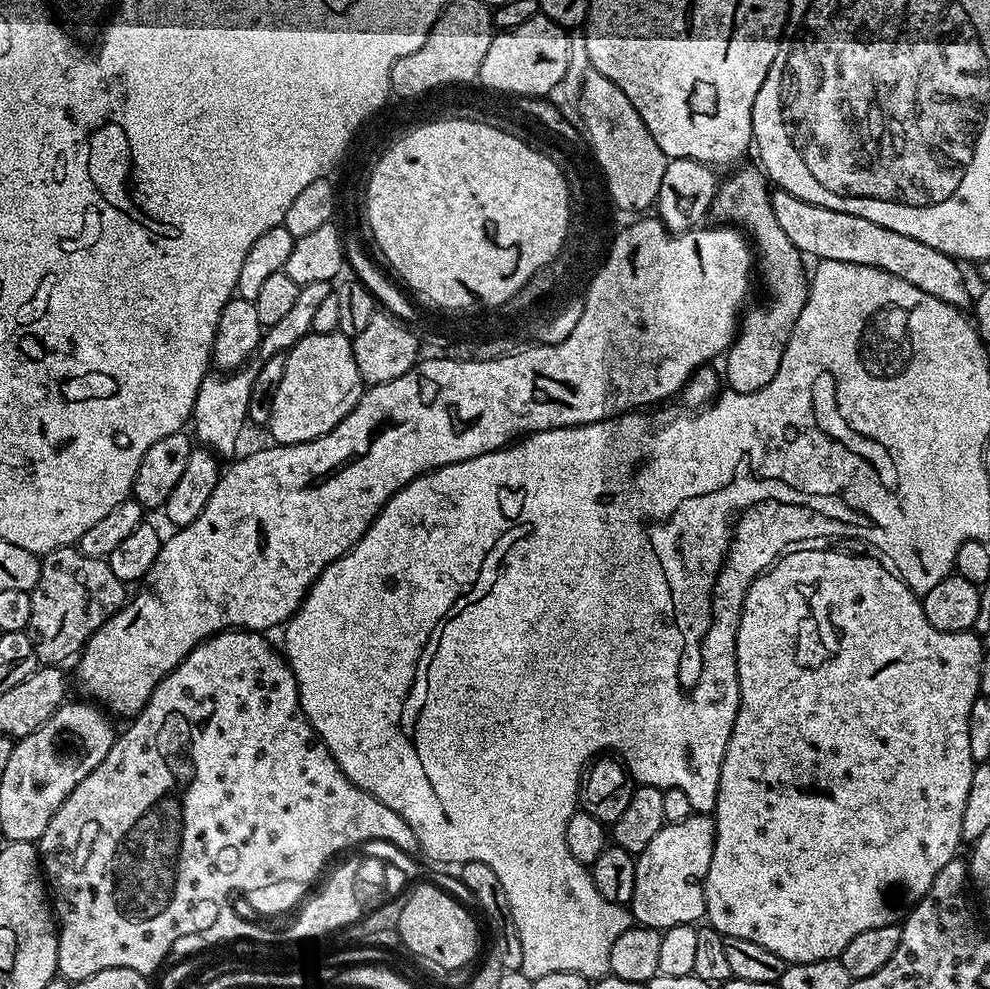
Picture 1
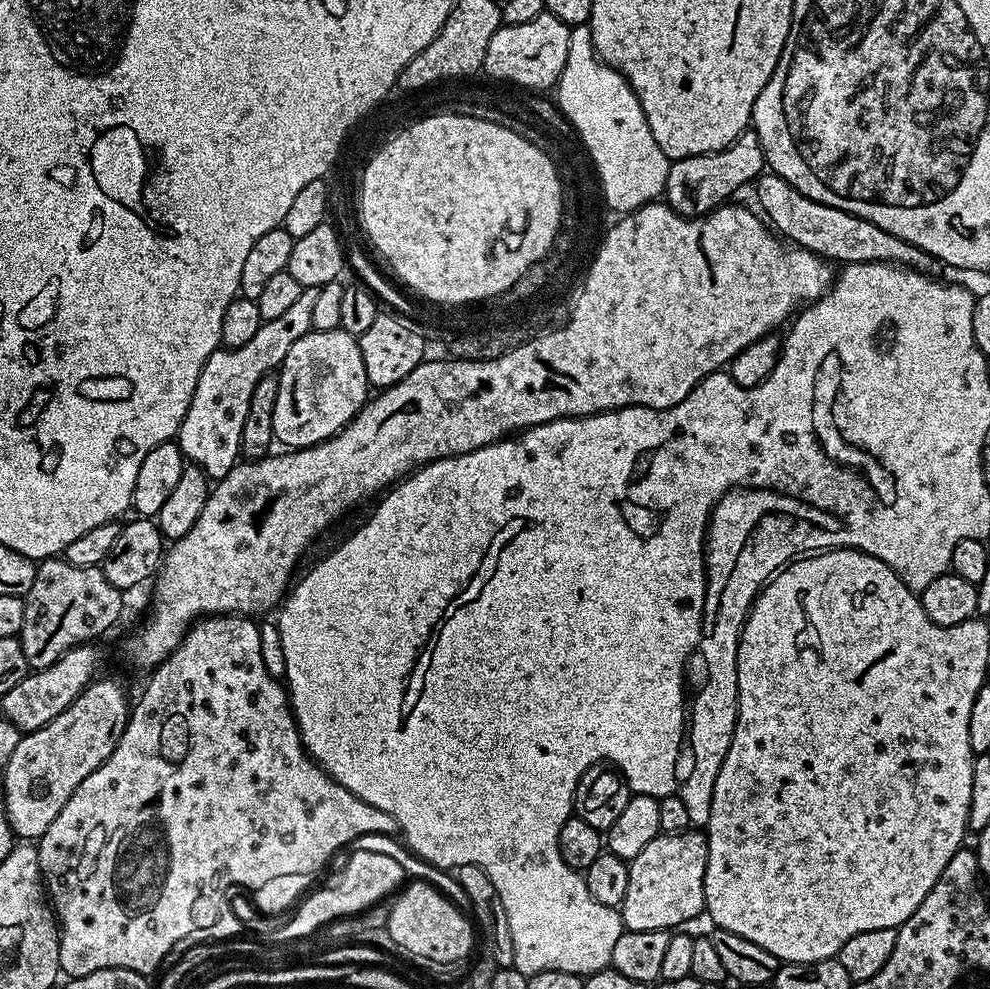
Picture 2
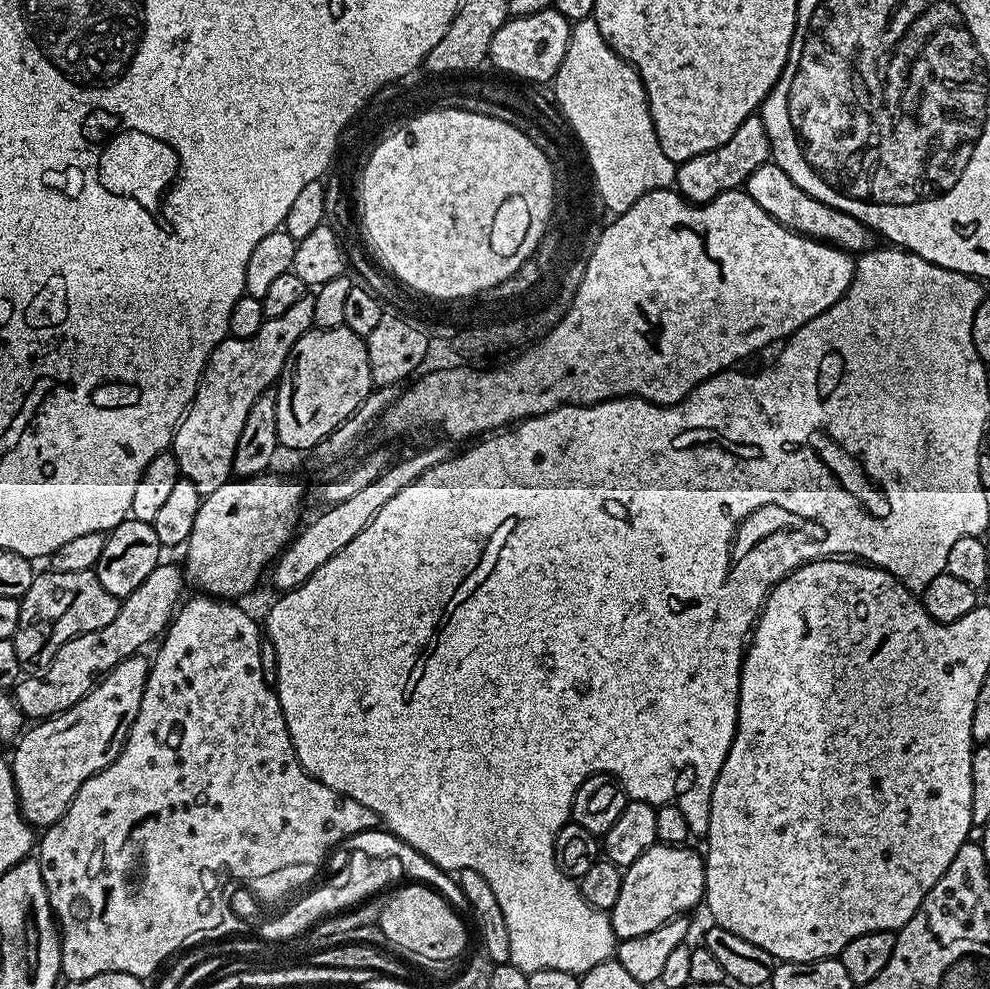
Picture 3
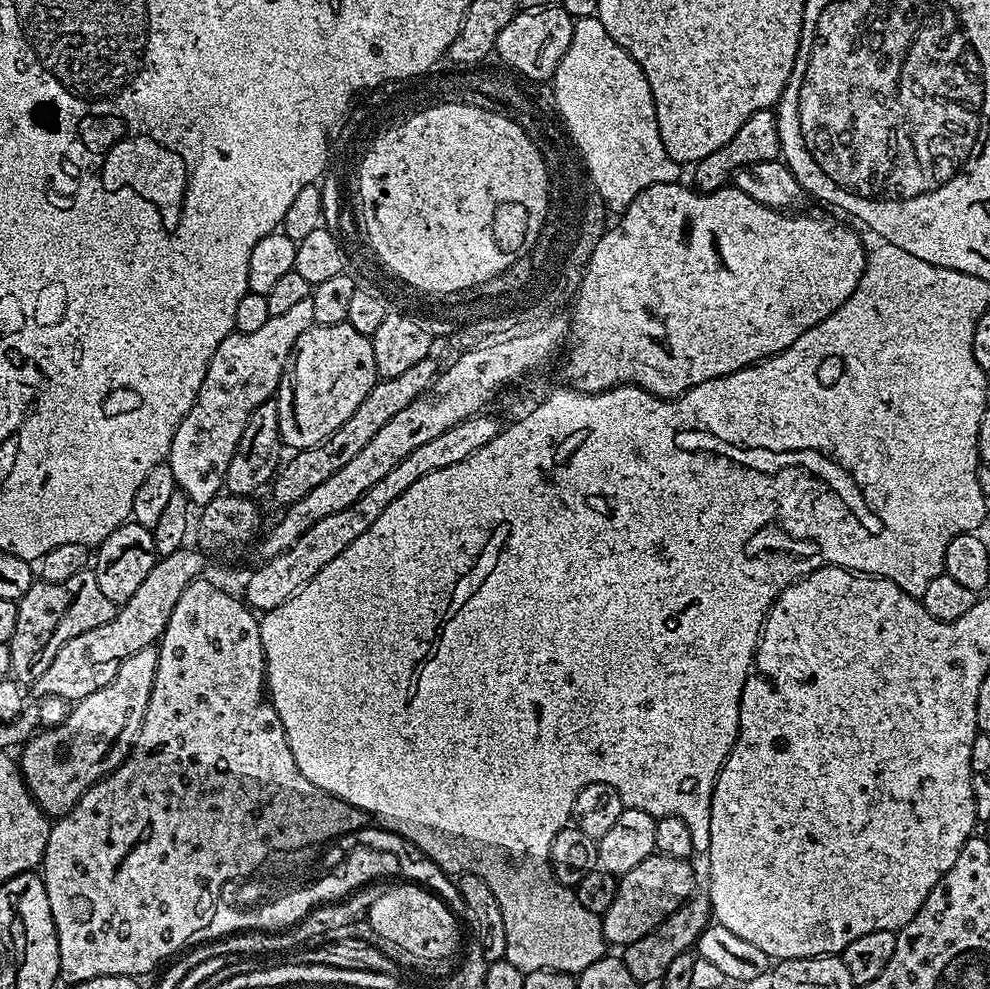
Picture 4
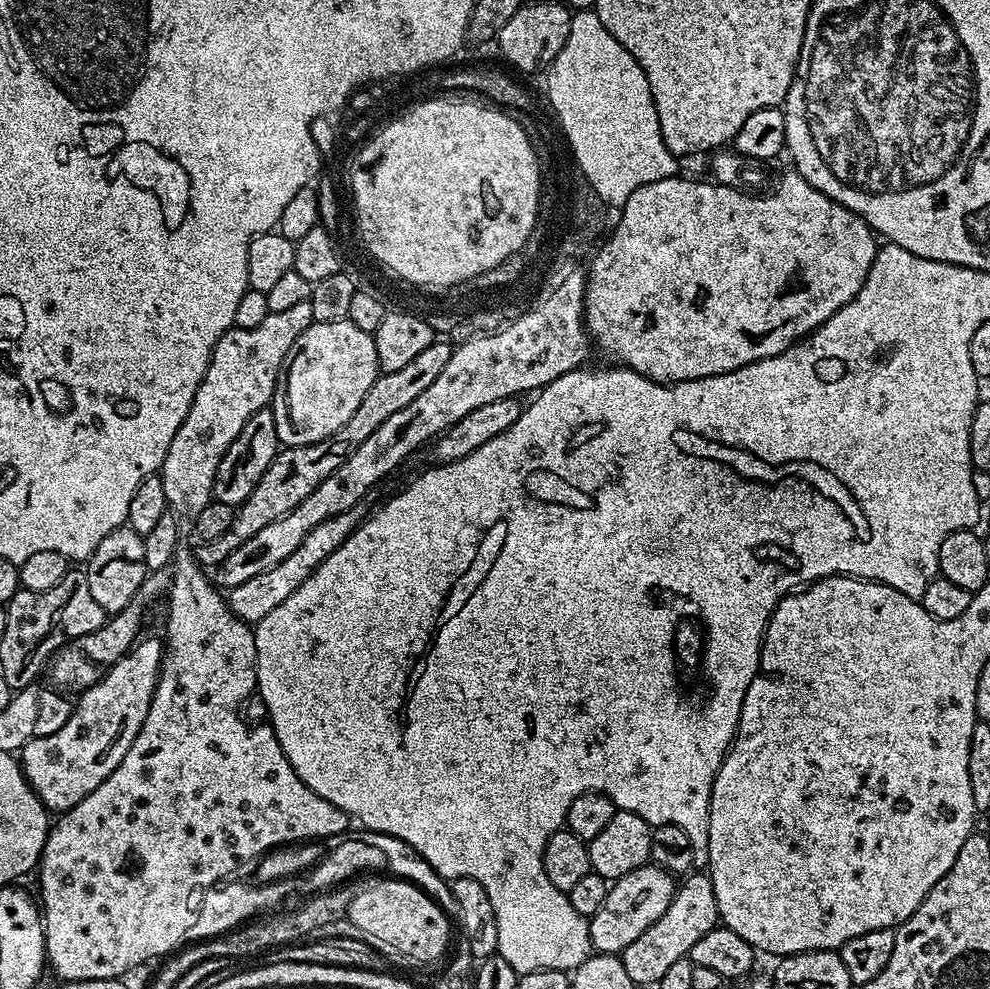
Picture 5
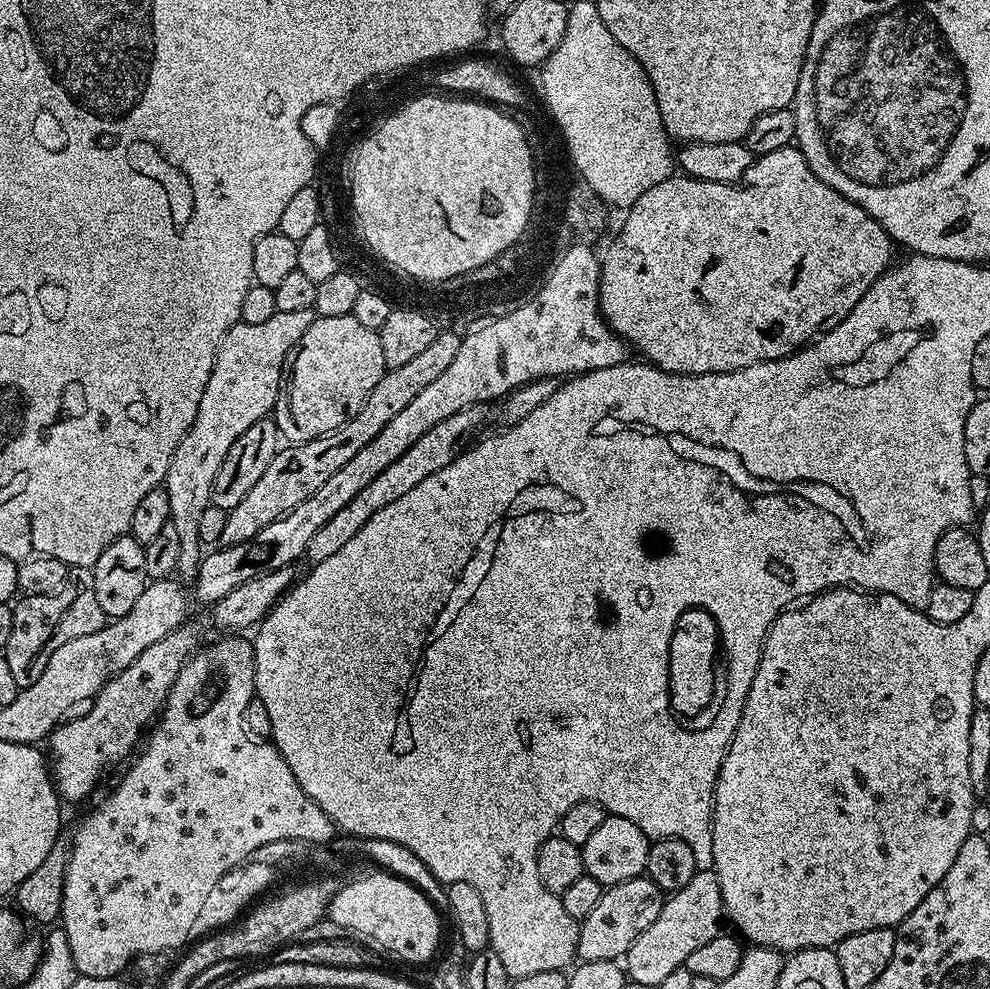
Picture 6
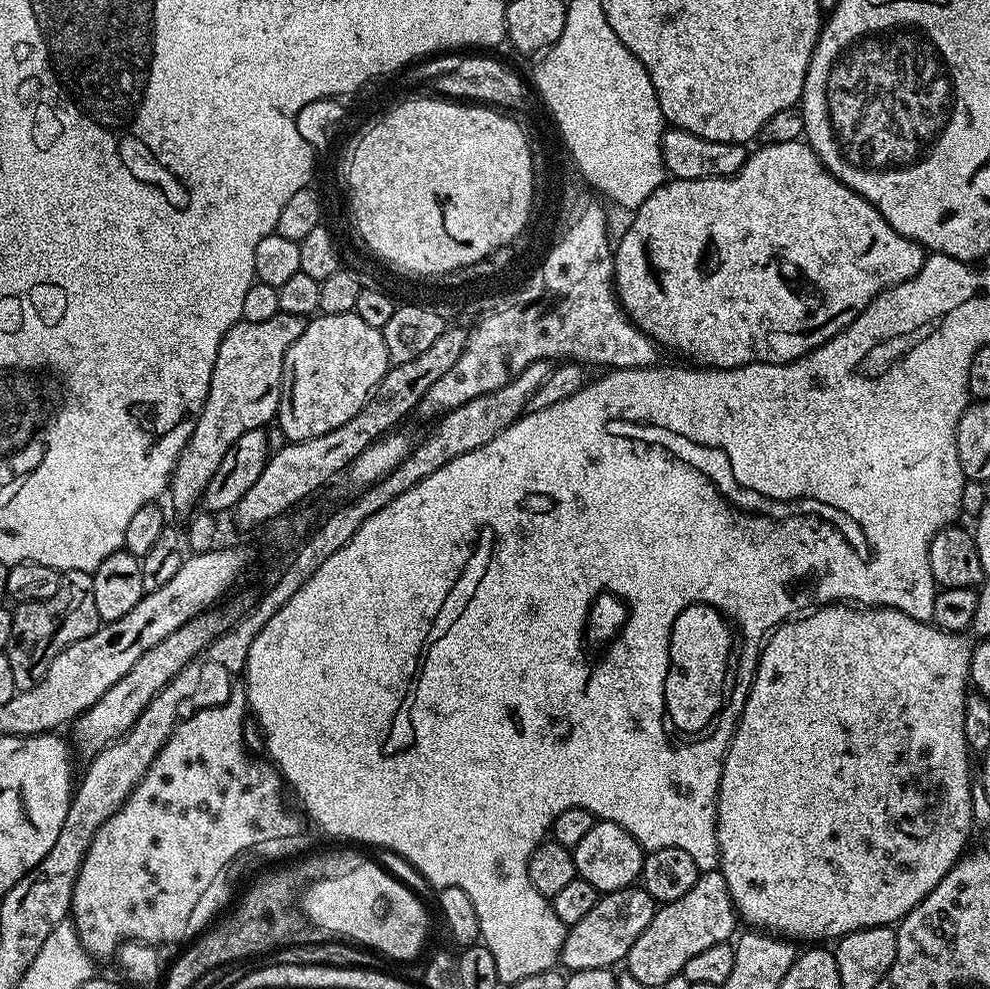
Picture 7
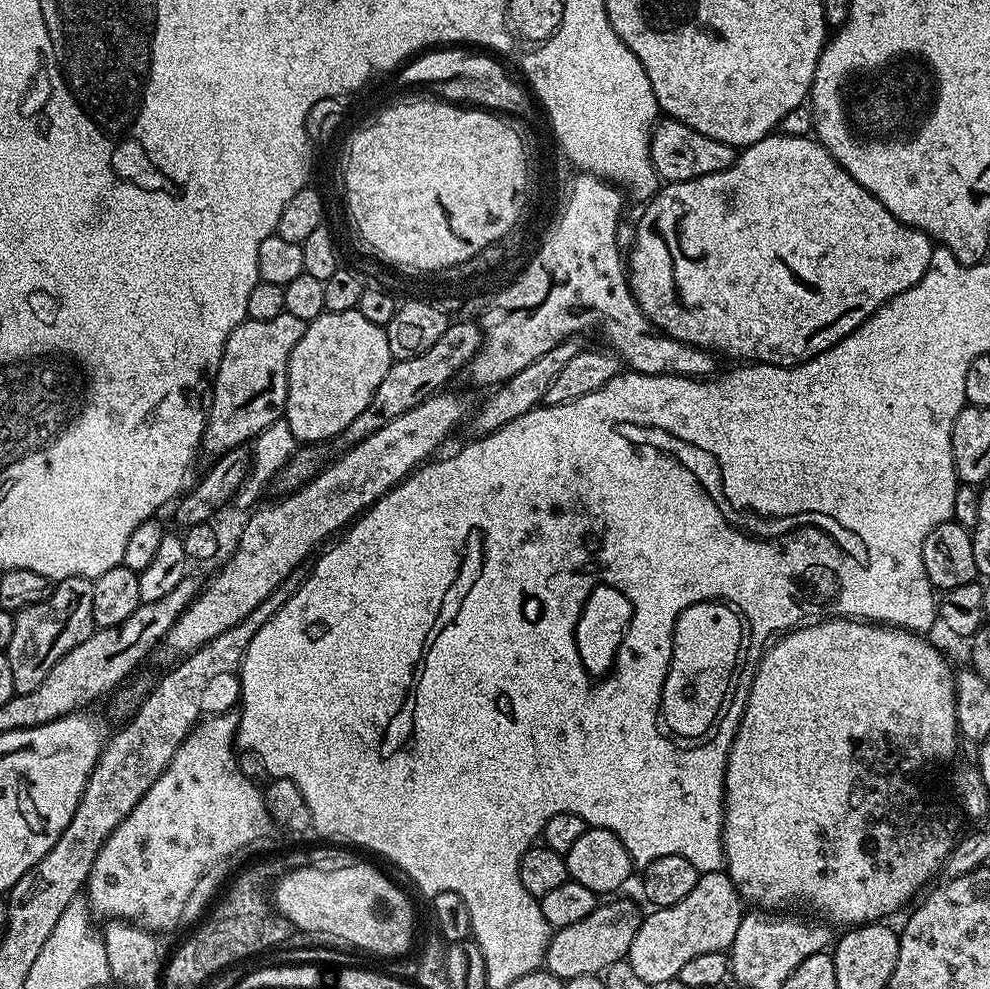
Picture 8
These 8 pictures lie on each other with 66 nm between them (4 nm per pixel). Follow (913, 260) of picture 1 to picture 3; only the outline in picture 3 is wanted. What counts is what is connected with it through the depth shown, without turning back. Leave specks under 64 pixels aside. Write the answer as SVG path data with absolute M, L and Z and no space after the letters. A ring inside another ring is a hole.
M775 162L763 164L754 174L748 176L744 190L748 196L753 198L756 205L761 206L762 210L766 210L778 223L786 226L792 232L814 237L816 240L832 244L850 254L865 251L869 245L867 244L868 236L870 237L869 231L860 220L844 211L826 206L812 195L806 194Z

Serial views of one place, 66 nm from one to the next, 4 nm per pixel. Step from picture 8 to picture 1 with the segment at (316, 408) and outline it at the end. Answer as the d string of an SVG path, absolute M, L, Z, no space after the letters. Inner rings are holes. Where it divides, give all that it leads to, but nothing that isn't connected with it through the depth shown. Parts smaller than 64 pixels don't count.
M311 331L288 349L283 360L284 369L274 391L280 395L280 402L322 402L322 434L334 430L358 406L366 385L362 374L358 374L358 362L354 362L351 339L343 333Z

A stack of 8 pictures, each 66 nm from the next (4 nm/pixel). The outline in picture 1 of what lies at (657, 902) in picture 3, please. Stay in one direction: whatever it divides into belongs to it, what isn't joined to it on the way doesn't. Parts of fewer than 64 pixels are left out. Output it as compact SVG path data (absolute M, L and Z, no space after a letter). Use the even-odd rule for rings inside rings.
M693 814L684 822L665 824L654 838L650 838L650 846L636 856L636 873L634 874L634 898L630 905L630 916L637 925L646 928L673 928L683 924L695 925L705 919L704 883L710 870L710 858L714 858L714 842L716 841L716 822L711 815Z

